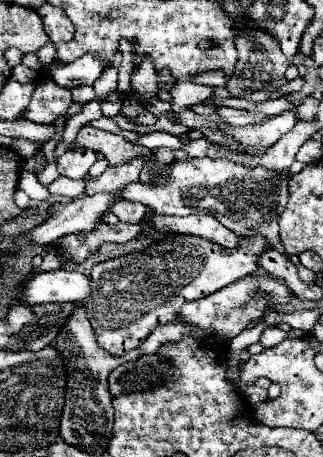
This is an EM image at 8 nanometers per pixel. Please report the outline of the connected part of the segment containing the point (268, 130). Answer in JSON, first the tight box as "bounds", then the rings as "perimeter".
{"bounds":[222,111,296,153],"perimeter":[[[284,111],[266,123],[260,125],[248,125],[248,127],[224,127],[222,131],[232,137],[232,141],[238,145],[240,151],[246,153],[262,153],[264,149],[272,147],[284,133],[288,133],[296,125],[296,115],[290,111]]]}

